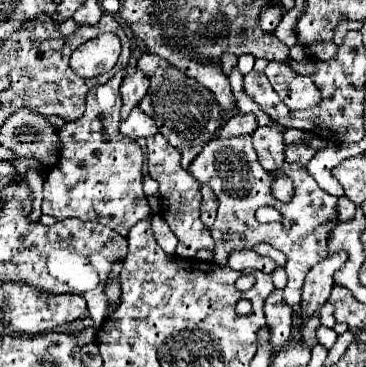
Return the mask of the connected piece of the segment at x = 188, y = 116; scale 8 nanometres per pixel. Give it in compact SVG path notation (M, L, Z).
M172 65L156 69L156 73L150 77L148 93L138 107L156 121L158 131L168 139L172 147L176 147L182 153L184 169L198 153L196 149L200 149L210 139L214 139L216 131L222 127L222 109L214 99L214 95L206 87L196 85L194 79L186 77L182 71L178 71Z

